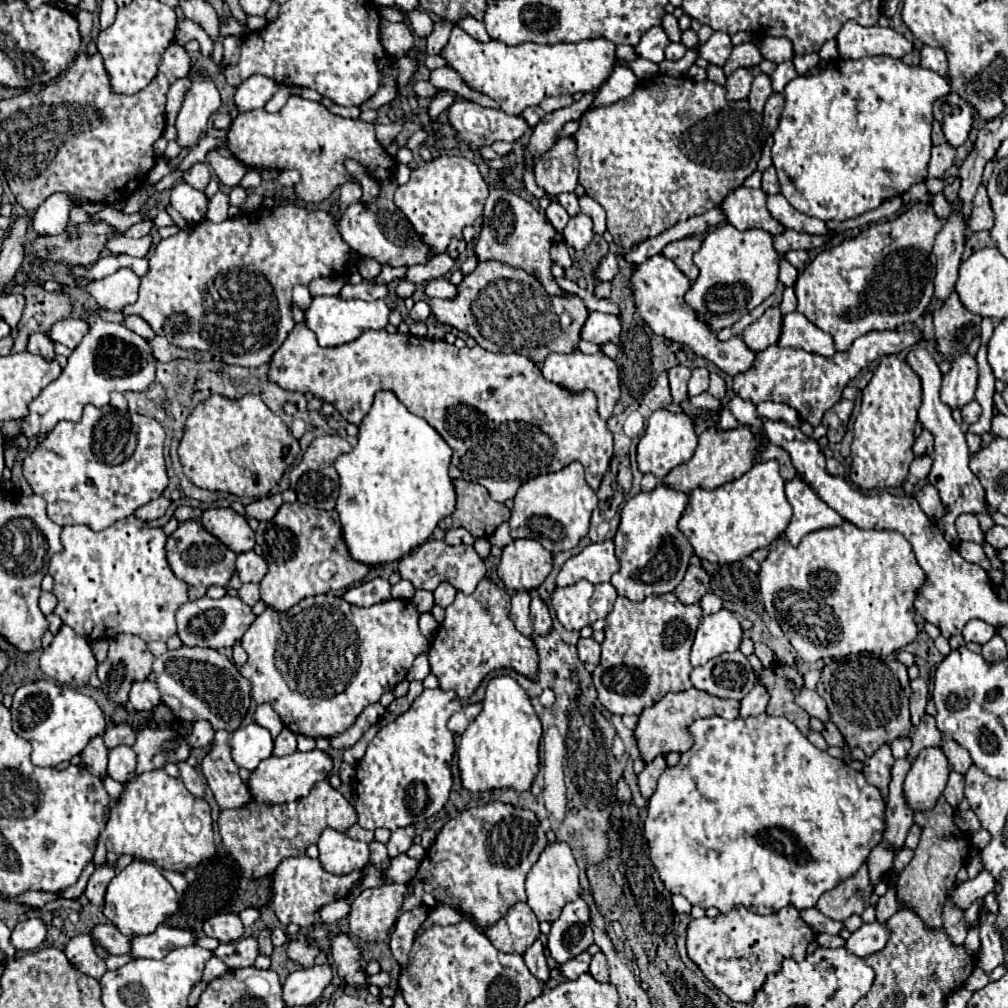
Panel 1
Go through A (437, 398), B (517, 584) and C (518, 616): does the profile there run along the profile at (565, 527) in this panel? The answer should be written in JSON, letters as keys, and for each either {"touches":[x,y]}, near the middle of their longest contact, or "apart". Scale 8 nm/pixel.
{"A":{"touches":[560,470]},"B":{"touches":[537,542]},"C":"apart"}

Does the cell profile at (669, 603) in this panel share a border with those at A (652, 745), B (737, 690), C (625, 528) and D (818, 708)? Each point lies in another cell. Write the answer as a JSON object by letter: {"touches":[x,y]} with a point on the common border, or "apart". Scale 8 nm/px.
{"A":{"touches":[663,697]},"B":{"touches":[690,678]},"C":{"touches":[644,598]},"D":"apart"}

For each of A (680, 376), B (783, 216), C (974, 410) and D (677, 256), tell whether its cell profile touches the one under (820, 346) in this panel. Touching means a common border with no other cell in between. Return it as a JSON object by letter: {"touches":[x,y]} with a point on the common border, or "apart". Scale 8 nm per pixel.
{"A":"apart","B":"apart","C":"apart","D":"apart"}

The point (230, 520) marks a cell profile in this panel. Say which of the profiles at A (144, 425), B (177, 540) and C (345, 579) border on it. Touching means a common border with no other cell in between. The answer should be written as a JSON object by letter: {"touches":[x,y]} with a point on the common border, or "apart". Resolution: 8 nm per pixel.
{"A":"apart","B":{"touches":[217,538]},"C":{"touches":[254,540]}}

